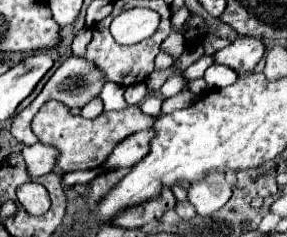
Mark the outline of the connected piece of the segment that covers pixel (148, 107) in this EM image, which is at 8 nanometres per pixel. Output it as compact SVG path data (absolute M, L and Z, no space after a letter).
M151 96L151 98L143 100L139 108L141 108L145 114L149 114L149 116L157 116L157 114L161 112L161 104L163 104L163 100L161 100L161 98L157 98L157 96Z

